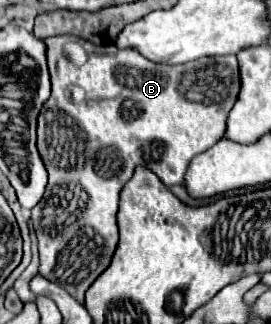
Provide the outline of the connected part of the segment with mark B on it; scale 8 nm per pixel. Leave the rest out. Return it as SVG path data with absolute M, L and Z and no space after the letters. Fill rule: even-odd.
M52 36L44 40L46 44L46 56L48 56L48 68L50 68L50 78L52 78L52 96L44 102L40 114L38 114L38 152L40 158L48 170L48 184L46 184L46 194L44 198L32 208L32 226L36 230L38 236L38 250L40 250L40 274L62 286L70 296L74 296L76 300L84 302L84 292L90 288L90 284L108 268L112 254L118 246L118 222L116 222L116 212L118 212L118 200L120 200L120 190L122 186L132 178L132 172L138 164L148 166L150 170L154 170L166 186L174 186L174 184L182 184L184 182L184 174L188 170L188 164L194 156L206 152L208 148L212 148L226 130L226 118L228 112L232 110L238 92L240 92L240 74L238 74L238 60L236 56L212 56L212 58L200 58L196 62L186 62L180 66L168 66L168 64L156 64L156 62L148 62L140 52L136 50L120 50L114 44L108 46L96 46L88 40L82 40L78 36ZM180 90L192 90L192 98L208 98L206 100L188 100ZM132 136L138 138L140 144L132 142Z

